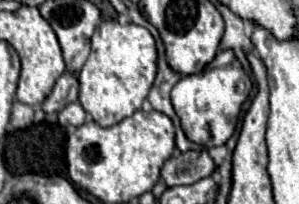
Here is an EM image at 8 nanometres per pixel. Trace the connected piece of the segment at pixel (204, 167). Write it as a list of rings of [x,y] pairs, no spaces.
[[[206,150],[198,152],[176,152],[170,156],[160,172],[162,180],[166,182],[168,188],[180,186],[180,184],[194,184],[200,178],[206,178],[214,172],[214,160]]]

